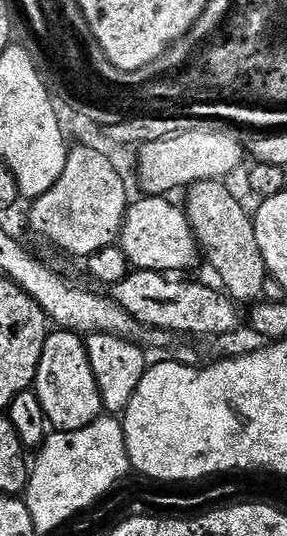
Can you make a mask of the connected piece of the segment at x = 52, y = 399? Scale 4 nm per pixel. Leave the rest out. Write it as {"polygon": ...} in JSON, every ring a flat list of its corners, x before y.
{"polygon":[[55,329,48,334,45,345,41,349,41,361,37,365,33,390,35,396,39,398,43,416,56,431,85,429,85,425,89,425,94,419,100,418,104,414,101,393,97,389,97,381,93,377,93,369,89,365,87,344,84,336,74,331]]}

